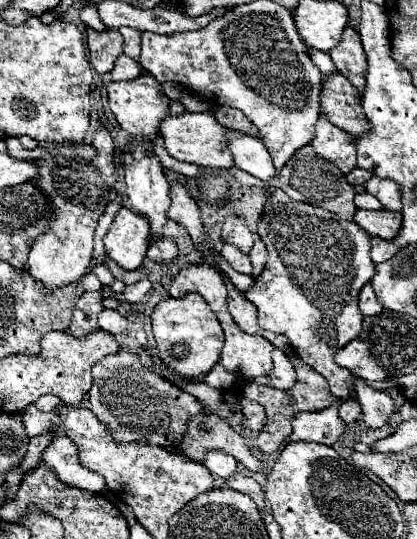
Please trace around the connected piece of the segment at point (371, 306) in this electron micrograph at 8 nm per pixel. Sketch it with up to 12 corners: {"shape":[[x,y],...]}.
{"shape":[[371,284],[359,294],[359,308],[363,316],[383,312]]}

